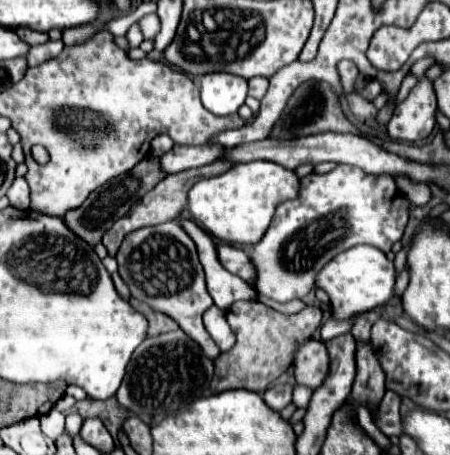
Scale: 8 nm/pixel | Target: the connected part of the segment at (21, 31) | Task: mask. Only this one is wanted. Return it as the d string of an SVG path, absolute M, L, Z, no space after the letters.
M18 28L18 36L28 42L30 46L38 46L38 44L46 44L48 42L48 34L46 32L36 32L30 28Z

